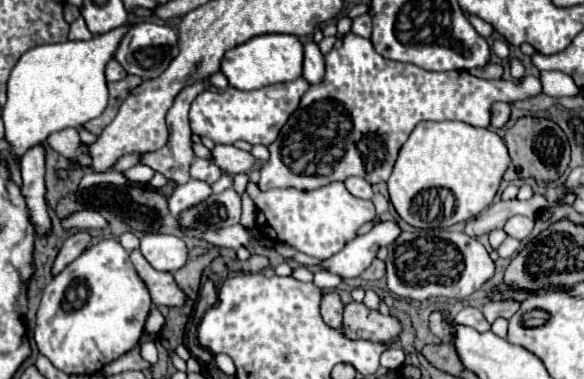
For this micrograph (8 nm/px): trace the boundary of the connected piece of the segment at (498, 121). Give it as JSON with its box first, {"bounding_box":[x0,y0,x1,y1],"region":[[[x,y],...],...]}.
{"bounding_box":[491,102,511,128],"region":[[[505,102],[493,104],[493,108],[491,108],[491,126],[493,128],[503,128],[507,124],[509,116],[511,116],[511,106],[509,104],[505,104]]]}

